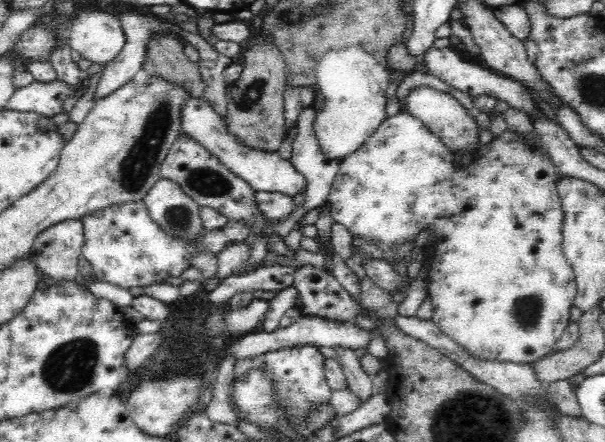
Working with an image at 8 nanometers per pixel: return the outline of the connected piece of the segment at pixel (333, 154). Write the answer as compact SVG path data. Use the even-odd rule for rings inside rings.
M345 48L335 54L333 52L334 50L329 50L325 53L315 70L316 82L319 85L319 90L315 91L315 94L321 93L325 96L325 106L321 112L317 112L315 118L315 134L324 155L336 160L355 152L386 120L385 91L390 85L388 84L390 70L377 64L371 53L364 52L360 48Z

